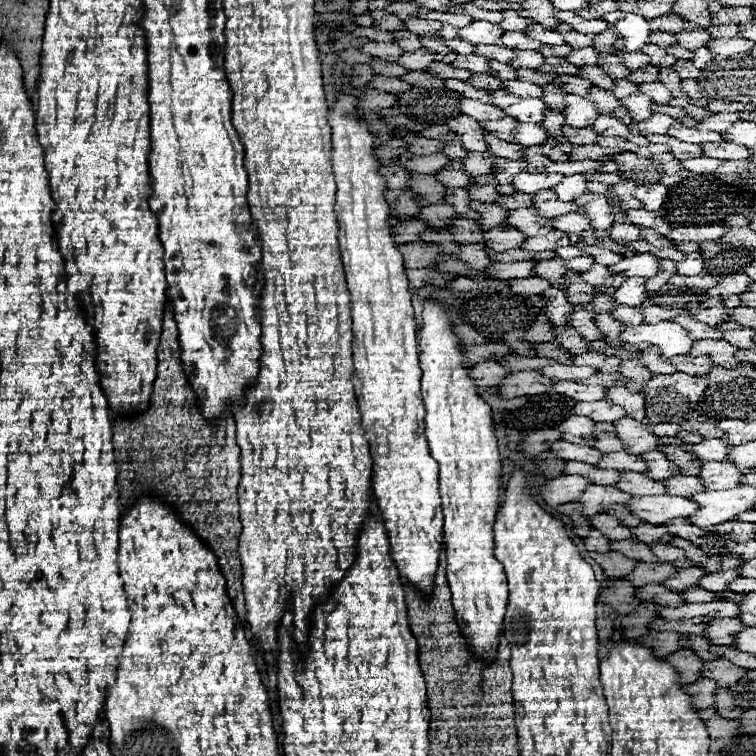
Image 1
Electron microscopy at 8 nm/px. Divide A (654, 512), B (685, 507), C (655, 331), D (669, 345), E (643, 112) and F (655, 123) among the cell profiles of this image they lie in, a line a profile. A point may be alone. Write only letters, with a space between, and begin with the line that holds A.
A B
C D
E
F

